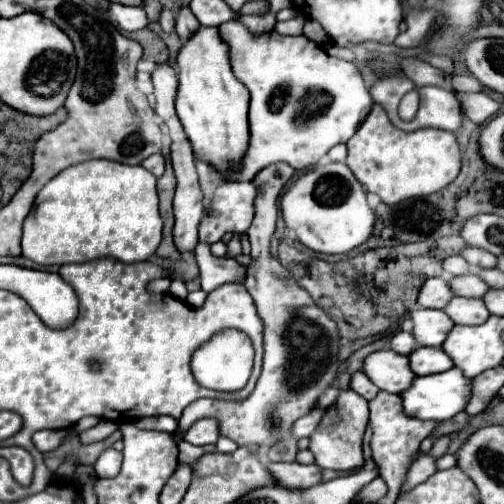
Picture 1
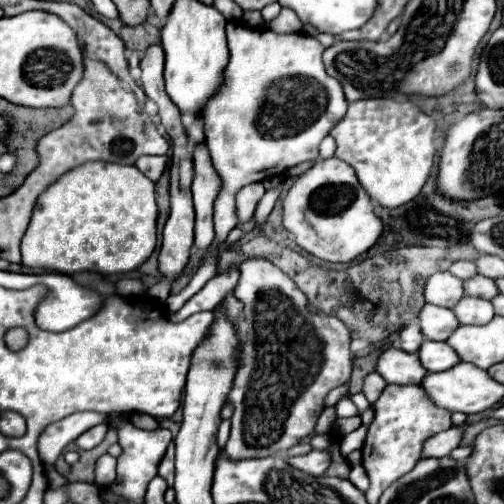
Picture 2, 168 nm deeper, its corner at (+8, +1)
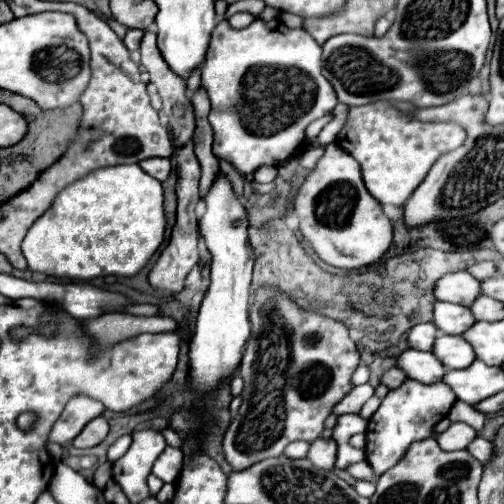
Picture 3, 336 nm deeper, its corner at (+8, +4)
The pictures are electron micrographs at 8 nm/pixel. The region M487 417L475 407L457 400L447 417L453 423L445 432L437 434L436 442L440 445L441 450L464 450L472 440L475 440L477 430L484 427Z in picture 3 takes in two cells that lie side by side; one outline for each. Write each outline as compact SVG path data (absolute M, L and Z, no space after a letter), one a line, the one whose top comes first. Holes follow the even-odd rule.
M457 400L456 403L454 403L454 406L450 409L447 418L453 423L463 422L463 424L468 424L477 431L484 427L487 417L488 416L484 415L483 412L476 410L475 407L466 405L465 402Z
M455 422L450 427L435 437L436 442L440 445L441 450L458 451L464 450L475 440L477 431L468 424L463 422Z

